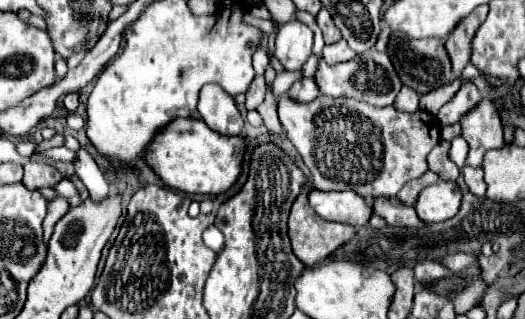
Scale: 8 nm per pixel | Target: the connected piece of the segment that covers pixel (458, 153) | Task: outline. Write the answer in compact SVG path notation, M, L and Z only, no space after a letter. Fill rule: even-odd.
M457 137L451 141L451 151L449 151L449 157L459 165L463 167L465 165L465 159L467 159L467 153L469 153L469 145L463 137Z

